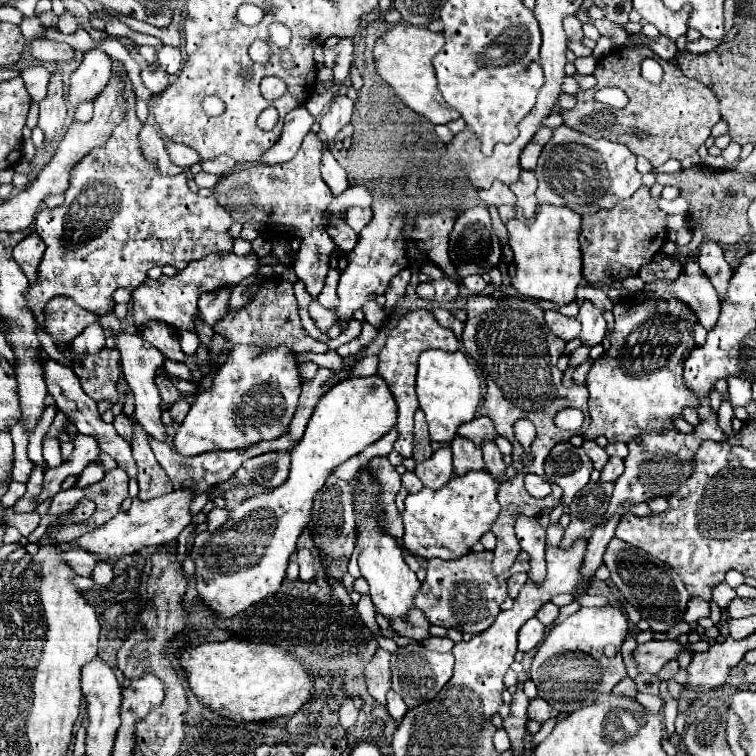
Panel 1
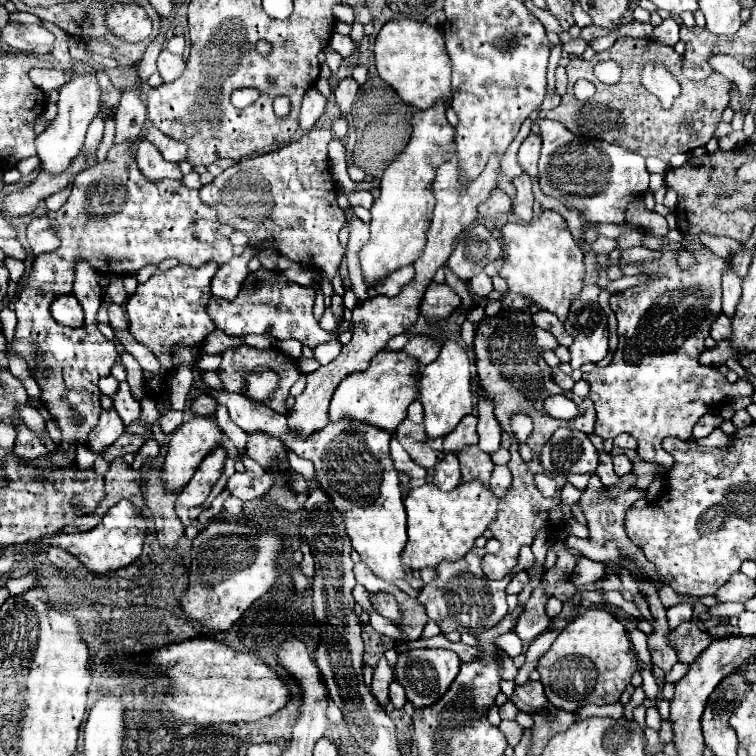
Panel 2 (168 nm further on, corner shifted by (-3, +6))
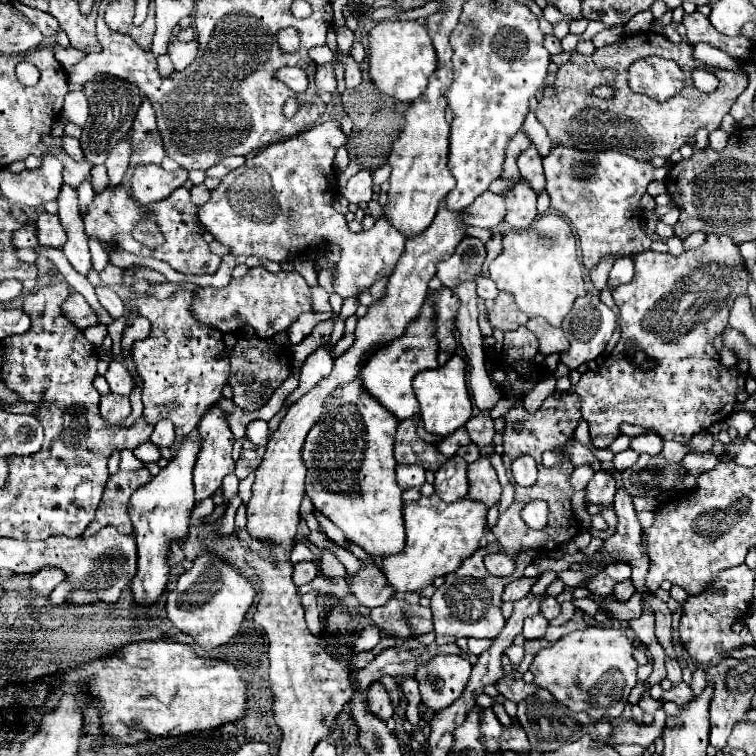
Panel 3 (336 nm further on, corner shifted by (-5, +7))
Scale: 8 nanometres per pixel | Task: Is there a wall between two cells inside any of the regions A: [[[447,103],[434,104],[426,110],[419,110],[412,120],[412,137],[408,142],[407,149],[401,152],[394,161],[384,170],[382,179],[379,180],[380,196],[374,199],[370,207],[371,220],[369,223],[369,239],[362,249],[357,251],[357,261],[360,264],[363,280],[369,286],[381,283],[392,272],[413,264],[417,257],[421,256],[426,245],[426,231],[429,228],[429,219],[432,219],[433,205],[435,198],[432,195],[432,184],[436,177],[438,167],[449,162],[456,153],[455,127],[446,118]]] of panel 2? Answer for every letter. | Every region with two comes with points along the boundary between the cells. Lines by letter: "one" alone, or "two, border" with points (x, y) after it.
A: one

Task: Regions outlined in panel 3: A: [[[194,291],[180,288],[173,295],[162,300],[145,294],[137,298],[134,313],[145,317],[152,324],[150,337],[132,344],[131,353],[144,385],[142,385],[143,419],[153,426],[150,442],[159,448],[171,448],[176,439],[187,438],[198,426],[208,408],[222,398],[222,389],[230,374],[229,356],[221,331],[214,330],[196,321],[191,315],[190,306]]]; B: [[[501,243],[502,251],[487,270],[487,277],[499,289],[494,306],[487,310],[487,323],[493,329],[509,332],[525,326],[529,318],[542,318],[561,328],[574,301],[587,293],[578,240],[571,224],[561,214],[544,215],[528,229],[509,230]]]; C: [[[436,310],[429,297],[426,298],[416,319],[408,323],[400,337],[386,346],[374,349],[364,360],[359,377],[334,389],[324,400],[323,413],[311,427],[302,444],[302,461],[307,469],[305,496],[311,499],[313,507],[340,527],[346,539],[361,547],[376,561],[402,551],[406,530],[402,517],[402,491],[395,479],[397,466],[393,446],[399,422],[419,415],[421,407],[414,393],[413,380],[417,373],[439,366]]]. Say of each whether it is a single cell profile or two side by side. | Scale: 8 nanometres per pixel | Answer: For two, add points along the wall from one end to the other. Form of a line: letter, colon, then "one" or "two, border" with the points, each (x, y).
A: two, border (153, 426), (162, 418), (167, 418), (173, 424), (174, 434), (178, 438)
B: two, border (499, 292), (504, 291), (528, 318)
C: two, border (359, 375), (365, 390), (398, 422)

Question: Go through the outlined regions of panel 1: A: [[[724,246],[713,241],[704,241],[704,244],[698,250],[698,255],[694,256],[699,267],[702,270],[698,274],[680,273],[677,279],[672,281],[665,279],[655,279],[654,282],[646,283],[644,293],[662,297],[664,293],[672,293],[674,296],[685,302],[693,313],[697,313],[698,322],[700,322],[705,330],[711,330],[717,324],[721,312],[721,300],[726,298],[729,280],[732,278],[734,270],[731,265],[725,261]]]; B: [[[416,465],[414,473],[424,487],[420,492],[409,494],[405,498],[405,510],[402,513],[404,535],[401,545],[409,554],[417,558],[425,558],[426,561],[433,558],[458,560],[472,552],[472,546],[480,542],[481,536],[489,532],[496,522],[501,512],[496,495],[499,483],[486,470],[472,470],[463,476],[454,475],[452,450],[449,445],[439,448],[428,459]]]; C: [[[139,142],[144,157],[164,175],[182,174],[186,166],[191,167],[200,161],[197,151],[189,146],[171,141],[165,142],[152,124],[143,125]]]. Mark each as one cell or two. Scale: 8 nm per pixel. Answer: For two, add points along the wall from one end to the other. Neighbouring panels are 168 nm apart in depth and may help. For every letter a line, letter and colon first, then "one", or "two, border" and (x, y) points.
A: two, border (703, 271), (713, 286), (720, 300)
B: two, border (454, 475), (437, 489), (424, 487)
C: two, border (165, 142), (164, 147), (168, 157), (182, 169)

